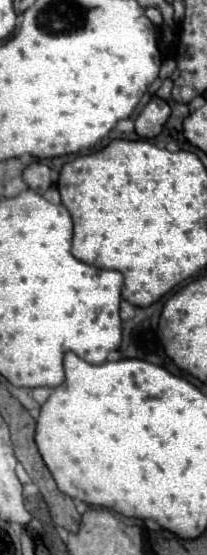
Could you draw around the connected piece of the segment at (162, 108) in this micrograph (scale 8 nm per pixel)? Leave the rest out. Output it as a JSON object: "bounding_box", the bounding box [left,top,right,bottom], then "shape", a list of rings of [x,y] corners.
{"bounding_box":[136,96,170,138],"shape":[[[154,96],[146,106],[144,110],[140,112],[140,116],[136,118],[136,134],[140,138],[154,138],[160,134],[164,122],[168,120],[170,116],[170,106],[166,100]]]}

